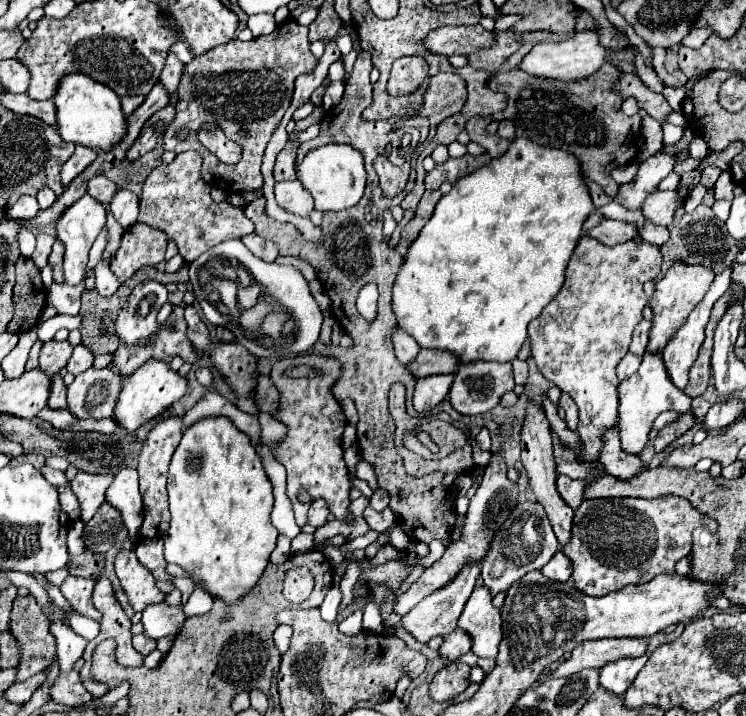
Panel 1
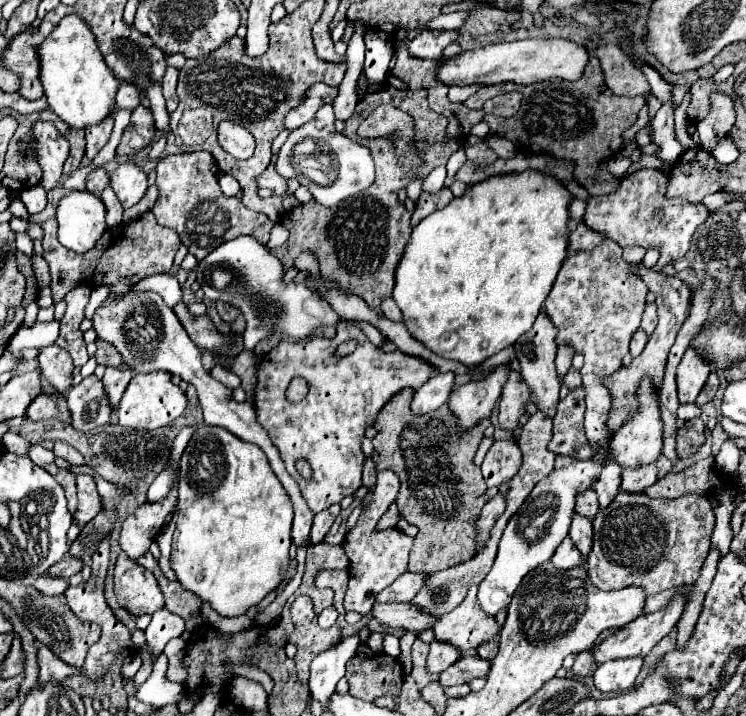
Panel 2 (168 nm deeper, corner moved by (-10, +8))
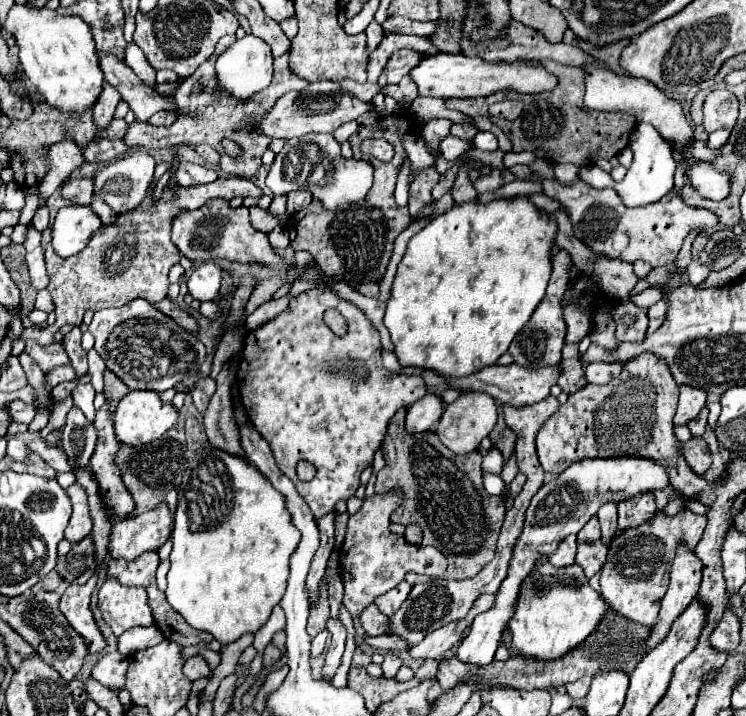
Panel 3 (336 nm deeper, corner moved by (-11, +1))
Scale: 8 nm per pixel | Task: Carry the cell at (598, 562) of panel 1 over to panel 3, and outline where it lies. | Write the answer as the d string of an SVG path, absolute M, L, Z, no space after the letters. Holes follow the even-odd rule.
M683 509L673 517L657 511L651 517L651 523L643 523L643 527L633 527L631 531L619 531L609 543L607 561L601 569L601 597L623 617L651 627L657 619L661 599L667 591L669 569L677 555L677 549L681 545L695 549L705 527L705 515Z

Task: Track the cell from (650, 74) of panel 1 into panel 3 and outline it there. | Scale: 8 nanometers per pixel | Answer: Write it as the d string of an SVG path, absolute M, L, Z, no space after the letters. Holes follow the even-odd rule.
M639 123L635 127L629 139L629 147L633 149L633 163L627 169L625 179L615 183L615 191L621 195L627 207L639 207L639 205L659 201L663 195L667 195L673 189L673 175L677 169L675 149L649 123Z

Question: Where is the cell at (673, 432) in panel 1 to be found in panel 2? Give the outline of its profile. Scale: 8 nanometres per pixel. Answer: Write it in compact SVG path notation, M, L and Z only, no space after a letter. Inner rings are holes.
M692 418L678 430L678 456L680 458L690 458L692 454L698 452L698 448L704 444L704 428L706 426L700 418Z

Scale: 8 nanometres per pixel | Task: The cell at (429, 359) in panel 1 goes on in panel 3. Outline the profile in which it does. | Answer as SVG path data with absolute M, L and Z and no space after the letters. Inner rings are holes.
M309 289L309 291L301 293L301 295L297 295L297 297L289 303L289 309L287 309L287 311L283 311L283 313L277 315L275 319L267 321L267 323L261 325L259 329L247 333L247 337L245 337L245 351L243 351L243 359L241 359L241 363L239 363L237 383L239 383L239 391L241 391L243 405L245 405L245 409L247 409L247 417L249 417L249 421L253 423L253 427L263 435L263 439L267 439L267 443L269 443L271 449L273 449L273 455L275 455L275 461L277 461L279 469L295 483L297 491L305 497L307 505L311 507L315 519L319 519L319 517L323 517L323 515L327 515L327 513L333 513L337 501L341 501L341 499L347 501L349 497L355 495L355 491L357 491L357 487L359 487L359 475L361 475L361 471L363 471L367 465L373 463L373 453L375 453L375 451L381 447L381 443L383 443L383 437L385 437L389 419L391 419L401 407L413 405L417 399L421 399L421 397L427 393L425 381L423 381L421 377L409 377L409 375L401 375L401 373L389 373L389 369L383 367L383 363L381 363L381 351L377 351L377 341L379 341L379 331L371 325L371 321L369 321L355 305L351 305L351 303L347 303L347 301L343 301L343 299L339 299L339 297L337 297L333 291L329 291L329 289ZM329 307L335 307L335 309L345 317L345 321L349 323L349 333L347 333L345 337L337 337L337 335L325 325L323 313L325 313ZM301 459L313 463L315 469L317 469L317 475L315 475L309 483L303 483L303 481L297 479L295 465L297 465L297 461L301 461Z

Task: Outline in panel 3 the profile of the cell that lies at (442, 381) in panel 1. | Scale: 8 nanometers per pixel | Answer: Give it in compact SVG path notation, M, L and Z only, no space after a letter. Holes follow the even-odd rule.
M427 393L425 397L421 397L415 405L411 405L411 409L407 409L407 425L405 429L409 433L419 433L419 431L429 431L433 429L441 415L443 415L443 401L437 393Z

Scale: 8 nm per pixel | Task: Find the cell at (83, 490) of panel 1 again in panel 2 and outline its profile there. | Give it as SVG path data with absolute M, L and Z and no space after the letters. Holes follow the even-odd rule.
M88 474L76 476L76 488L78 488L78 506L76 506L72 520L78 526L84 526L102 510L100 508L100 494L96 490L94 480Z

